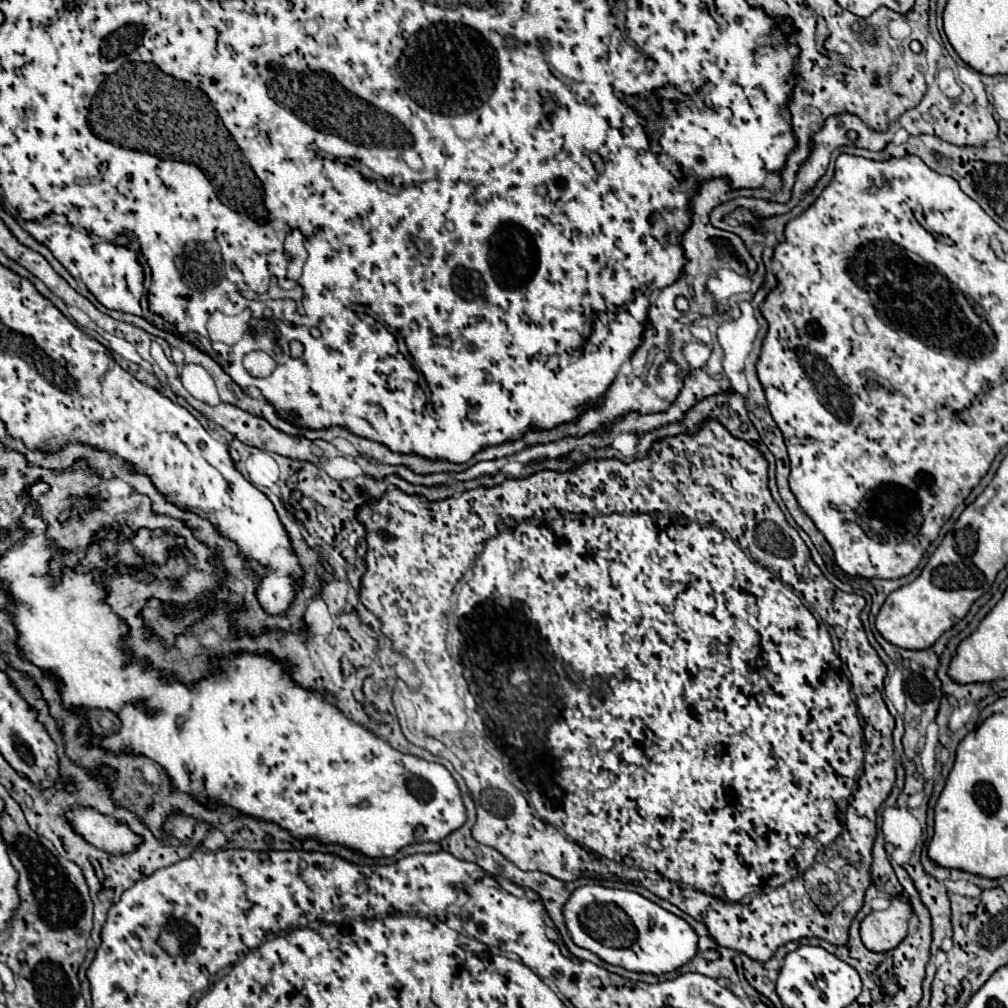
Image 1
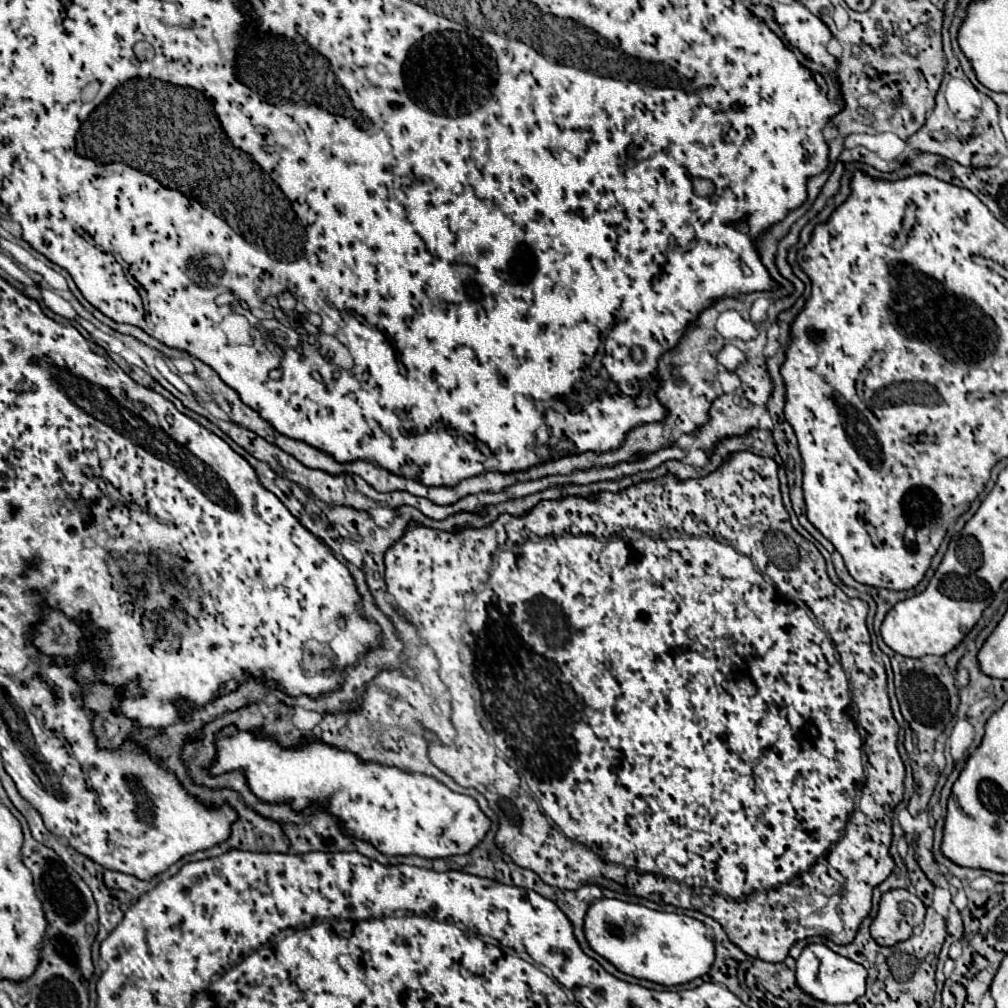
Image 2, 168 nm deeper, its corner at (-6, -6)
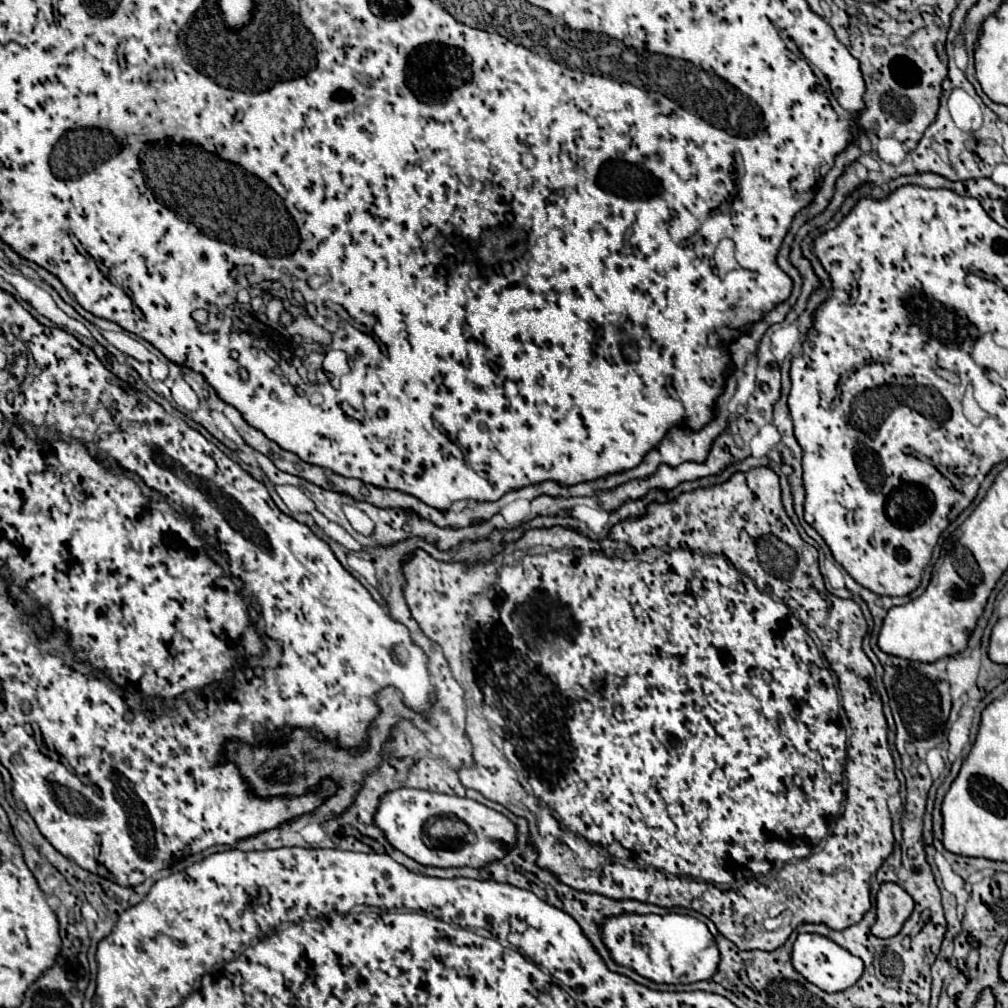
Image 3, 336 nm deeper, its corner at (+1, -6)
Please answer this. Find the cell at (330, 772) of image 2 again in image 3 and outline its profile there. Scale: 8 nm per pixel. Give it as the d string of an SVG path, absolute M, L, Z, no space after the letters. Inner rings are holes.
M398 788L382 794L378 810L374 814L374 826L380 828L386 840L402 854L410 856L412 860L424 866L440 866L440 868L448 866L482 868L492 860L500 860L516 842L516 828L504 814L490 810L488 806L482 806L470 798L448 796L418 788ZM452 816L458 820L458 828L430 828L432 822L436 822L438 818L452 818ZM444 830L446 830L446 846L434 846L444 844L442 842Z

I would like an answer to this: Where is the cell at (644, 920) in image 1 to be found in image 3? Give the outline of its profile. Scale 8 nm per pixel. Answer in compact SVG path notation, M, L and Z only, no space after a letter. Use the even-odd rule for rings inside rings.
M620 914L602 922L602 942L614 962L628 966L640 976L664 984L690 984L708 980L718 968L718 946L708 926L682 914Z

